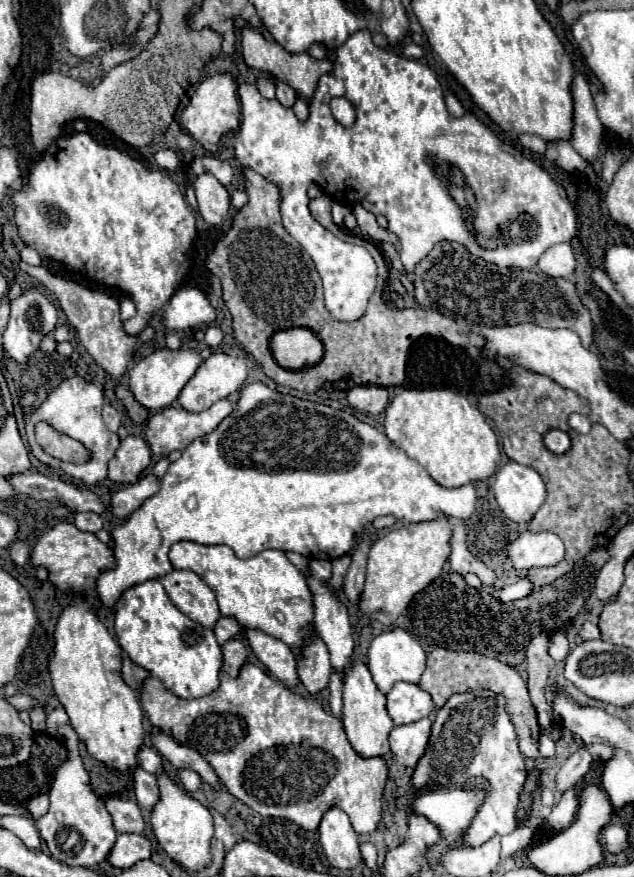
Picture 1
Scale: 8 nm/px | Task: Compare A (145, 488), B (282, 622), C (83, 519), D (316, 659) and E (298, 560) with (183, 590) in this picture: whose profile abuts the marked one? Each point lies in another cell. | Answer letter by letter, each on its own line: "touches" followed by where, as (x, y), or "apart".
A: apart
B: touches (203, 583)
C: apart
D: apart
E: apart

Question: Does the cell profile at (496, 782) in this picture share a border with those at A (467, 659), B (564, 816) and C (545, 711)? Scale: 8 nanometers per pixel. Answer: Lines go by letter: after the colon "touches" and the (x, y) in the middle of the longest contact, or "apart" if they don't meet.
A: touches (504, 708)
B: apart
C: apart

